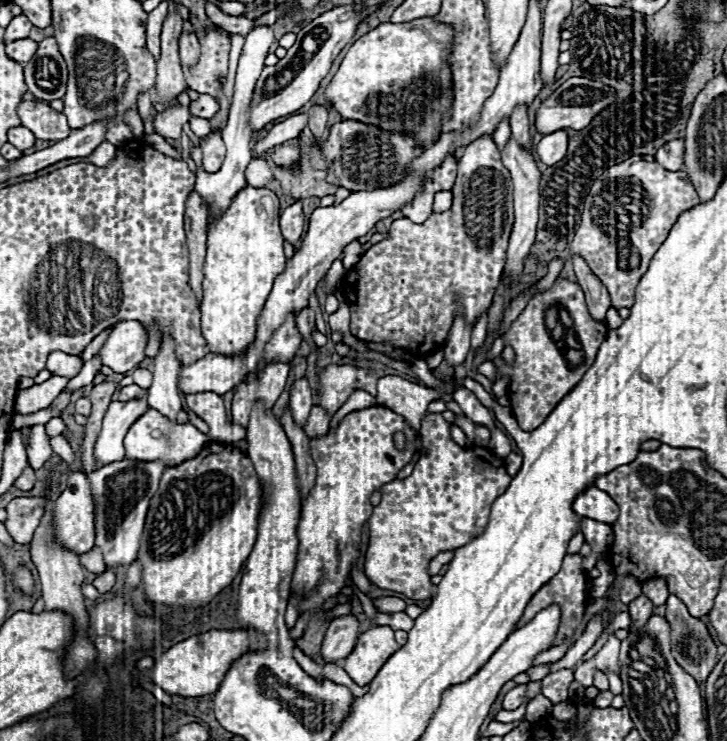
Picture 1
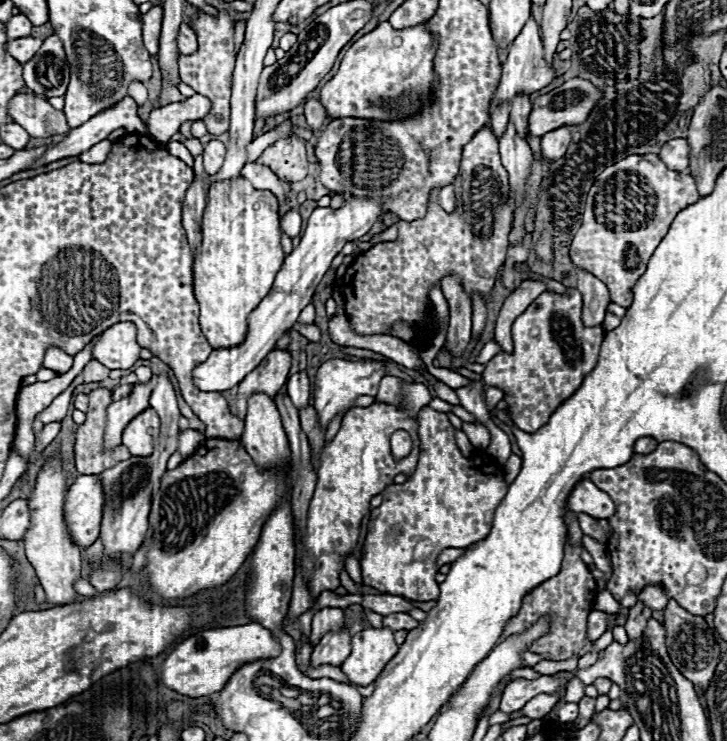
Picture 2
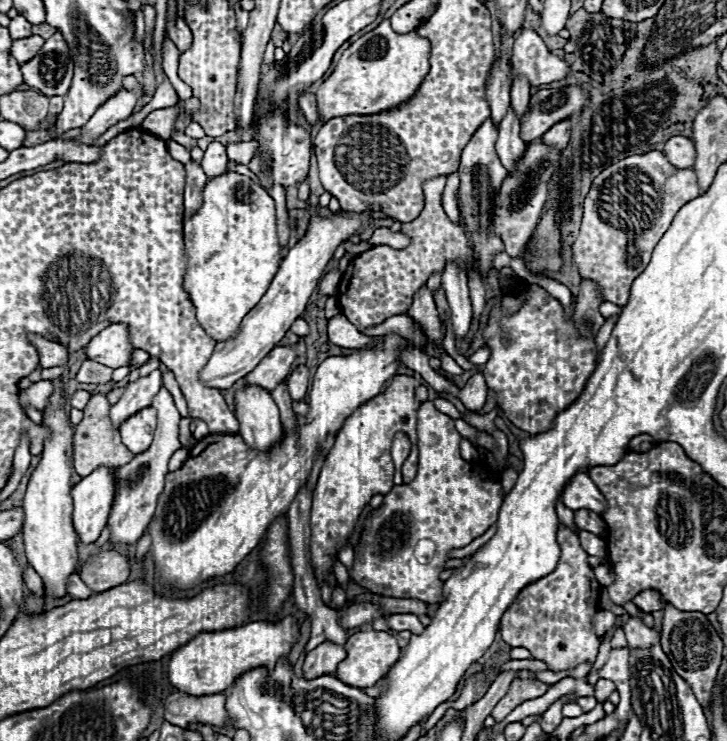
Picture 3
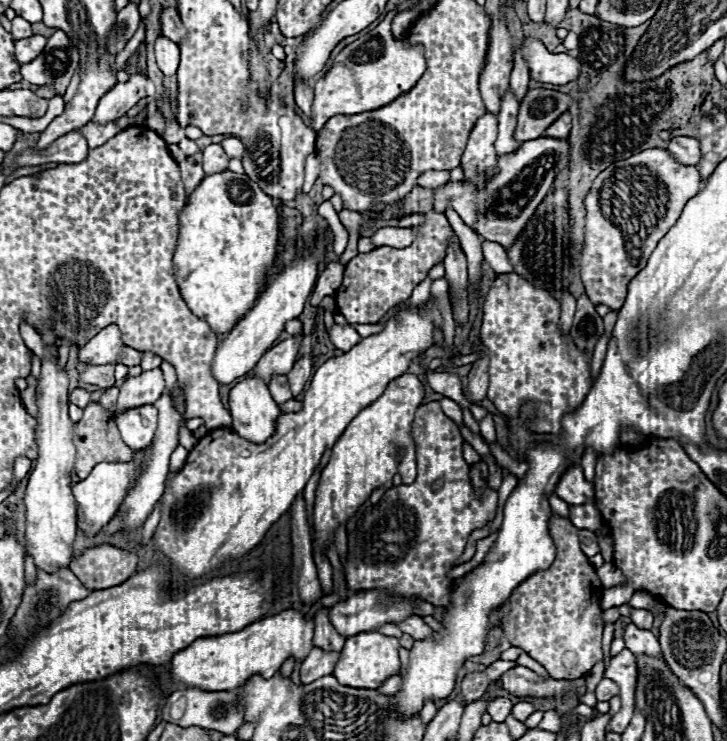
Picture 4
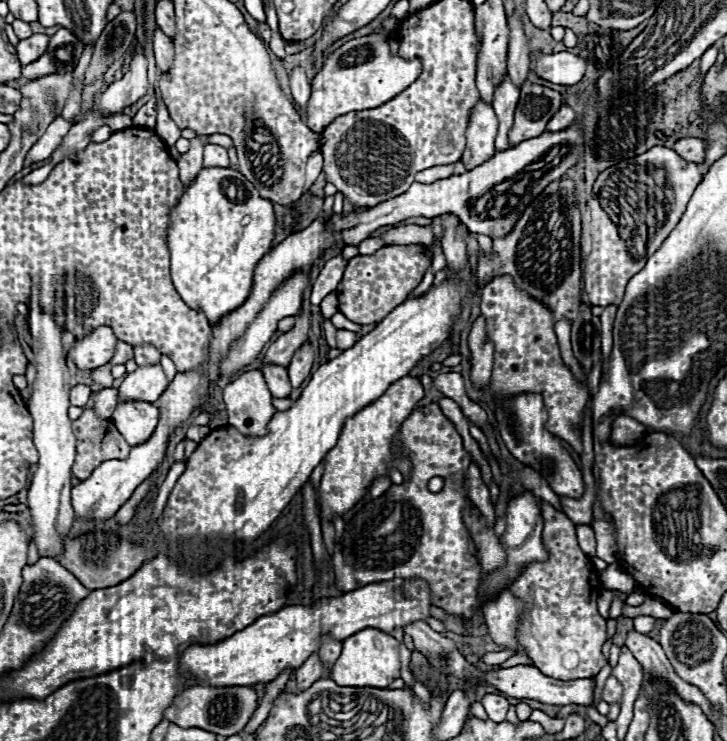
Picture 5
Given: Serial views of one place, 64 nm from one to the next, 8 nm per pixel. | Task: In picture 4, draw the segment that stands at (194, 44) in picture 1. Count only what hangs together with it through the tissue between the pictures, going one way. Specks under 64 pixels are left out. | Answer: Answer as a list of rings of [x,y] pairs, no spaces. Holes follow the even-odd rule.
[[[164,6],[162,10],[162,16],[160,16],[160,22],[162,22],[162,36],[170,38],[172,42],[180,44],[182,38],[186,36],[186,30],[180,26],[180,16],[174,8],[168,8]]]

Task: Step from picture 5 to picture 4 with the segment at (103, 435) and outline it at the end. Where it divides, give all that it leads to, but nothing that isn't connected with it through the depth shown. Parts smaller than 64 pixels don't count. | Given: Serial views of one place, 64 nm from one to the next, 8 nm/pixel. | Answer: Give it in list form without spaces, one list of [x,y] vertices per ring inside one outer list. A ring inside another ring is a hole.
[[[90,402],[84,408],[82,420],[74,426],[74,446],[76,446],[74,470],[80,478],[88,476],[92,468],[100,462],[130,462],[132,460],[132,450],[122,442],[116,422],[112,420],[112,414],[108,414],[108,410],[100,406],[100,402]]]

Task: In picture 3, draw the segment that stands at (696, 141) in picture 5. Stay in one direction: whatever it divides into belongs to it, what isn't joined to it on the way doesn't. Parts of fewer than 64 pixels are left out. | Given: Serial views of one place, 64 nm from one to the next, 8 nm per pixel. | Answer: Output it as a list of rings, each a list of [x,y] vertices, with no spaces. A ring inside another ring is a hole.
[[[684,136],[670,138],[662,152],[670,160],[670,164],[676,168],[690,168],[696,158],[696,150],[694,150],[692,140],[684,138]]]

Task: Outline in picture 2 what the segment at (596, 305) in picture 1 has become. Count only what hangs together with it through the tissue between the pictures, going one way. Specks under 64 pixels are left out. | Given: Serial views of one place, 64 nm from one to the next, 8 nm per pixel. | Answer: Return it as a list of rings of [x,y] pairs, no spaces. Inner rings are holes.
[[[576,268],[578,274],[578,290],[582,292],[584,298],[584,308],[582,308],[582,320],[586,326],[600,326],[606,314],[606,308],[610,304],[610,294],[608,288],[596,280],[590,272],[584,268]]]

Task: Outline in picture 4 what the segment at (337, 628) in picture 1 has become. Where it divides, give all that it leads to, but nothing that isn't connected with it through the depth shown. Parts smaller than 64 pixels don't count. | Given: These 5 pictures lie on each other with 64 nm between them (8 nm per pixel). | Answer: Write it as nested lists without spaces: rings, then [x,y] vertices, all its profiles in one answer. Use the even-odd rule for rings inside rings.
[[[312,648],[300,666],[302,684],[310,684],[322,676],[332,674],[338,658],[340,658],[340,652],[332,652],[332,650],[328,652],[322,648]]]

